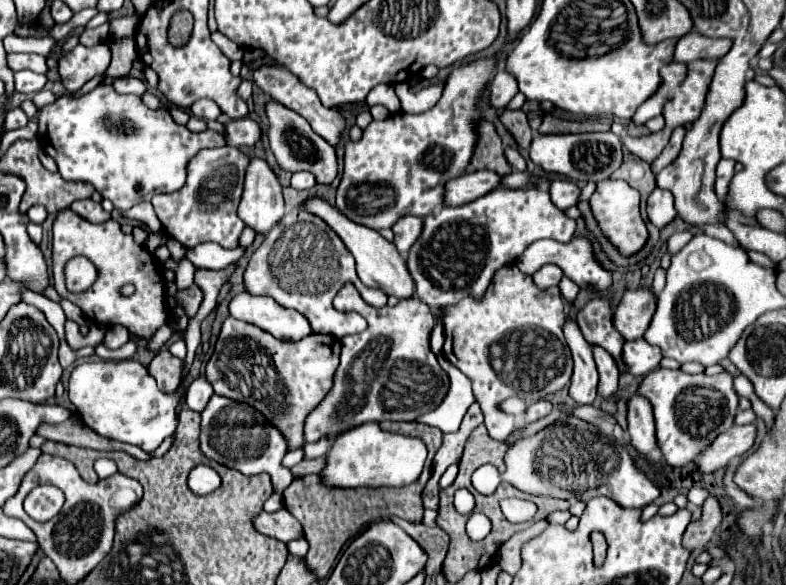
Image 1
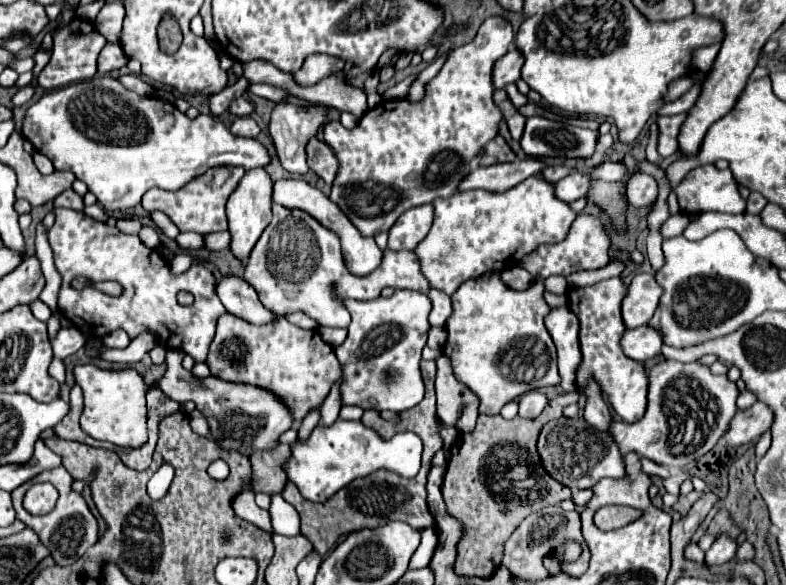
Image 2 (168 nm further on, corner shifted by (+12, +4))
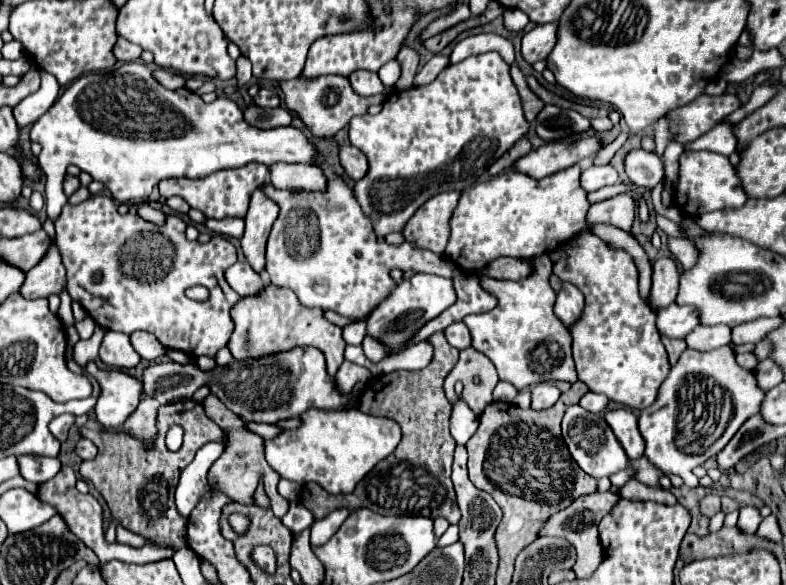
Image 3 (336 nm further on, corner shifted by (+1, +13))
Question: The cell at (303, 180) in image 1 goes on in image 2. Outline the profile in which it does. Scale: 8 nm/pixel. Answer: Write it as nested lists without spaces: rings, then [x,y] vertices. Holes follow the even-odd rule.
[[[276,103],[276,107],[272,109],[272,117],[270,117],[270,135],[276,143],[280,161],[284,165],[286,171],[290,173],[298,173],[304,175],[308,171],[306,165],[306,143],[316,137],[316,133],[320,131],[322,125],[326,125],[328,119],[328,107],[322,105],[296,105],[296,103]]]

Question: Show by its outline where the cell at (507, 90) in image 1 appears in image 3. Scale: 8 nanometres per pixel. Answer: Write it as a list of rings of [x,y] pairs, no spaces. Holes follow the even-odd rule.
[[[539,24],[533,30],[525,32],[521,40],[523,60],[529,64],[535,64],[537,60],[545,60],[557,40],[555,36],[557,36],[557,24]]]

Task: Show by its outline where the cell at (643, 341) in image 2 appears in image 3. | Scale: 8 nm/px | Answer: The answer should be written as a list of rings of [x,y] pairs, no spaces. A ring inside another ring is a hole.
[[[671,304],[657,312],[657,330],[667,338],[685,338],[697,324],[697,312],[691,306]]]

